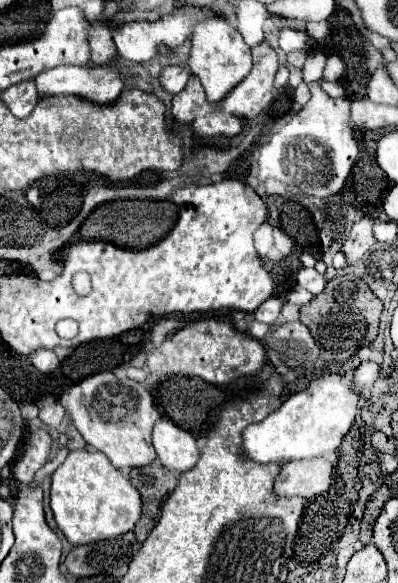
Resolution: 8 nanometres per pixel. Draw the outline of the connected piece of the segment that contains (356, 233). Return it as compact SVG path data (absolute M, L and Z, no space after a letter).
M362 216L360 222L356 222L352 226L350 236L342 246L342 252L348 260L348 264L358 262L370 250L370 246L376 242L372 228L374 228L374 218L372 216Z

